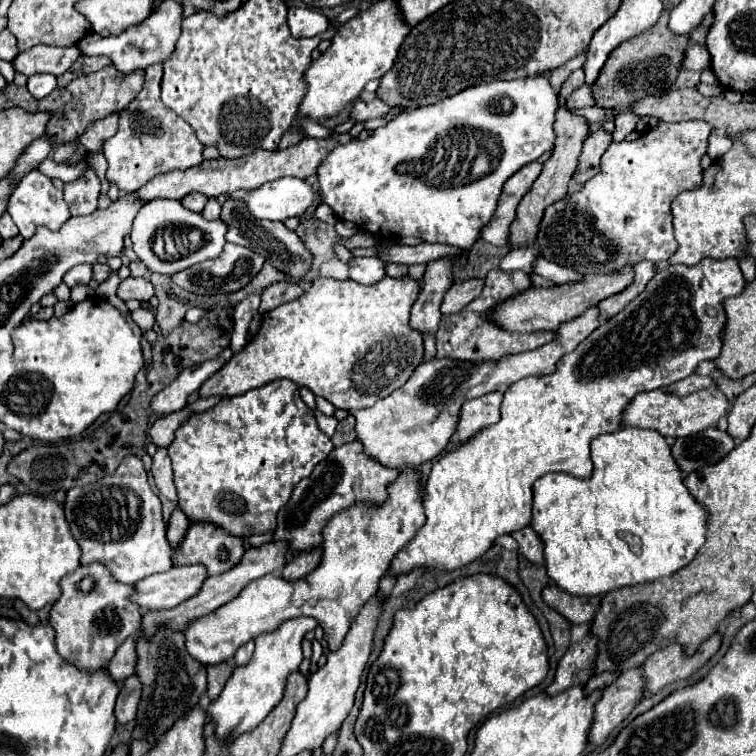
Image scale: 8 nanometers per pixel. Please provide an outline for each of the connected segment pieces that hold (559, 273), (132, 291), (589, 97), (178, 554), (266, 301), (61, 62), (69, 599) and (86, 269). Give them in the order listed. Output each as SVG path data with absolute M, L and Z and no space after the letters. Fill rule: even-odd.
M541 256L541 258L537 260L537 264L535 264L535 274L543 276L543 278L549 278L549 280L553 280L553 282L557 282L557 284L567 284L583 280L582 274L571 272L571 270L563 270L563 268L557 266L557 264L547 262L543 256Z
M127 278L127 280L121 282L121 286L119 286L119 290L117 290L117 296L119 296L121 300L135 298L135 300L147 304L147 302L155 296L153 290L155 290L155 288L153 288L153 284L151 284L147 278Z
M583 84L579 90L575 90L573 96L569 96L567 104L569 104L571 108L593 108L593 106L595 106L595 96L593 96L591 88L587 88L587 86Z
M211 522L191 524L185 542L173 550L173 560L175 564L205 564L209 576L223 574L241 560L243 544L243 538Z
M275 282L271 286L267 286L261 294L261 308L259 312L265 314L271 308L277 308L283 302L295 300L299 294L303 294L303 288L295 282Z
M35 46L27 52L17 54L13 60L15 72L21 72L23 76L33 76L33 74L53 74L59 76L65 70L71 68L71 64L79 58L79 50L75 46L69 48L55 48L55 46Z
M93 562L81 564L75 572L67 574L61 580L61 590L63 594L53 604L49 618L51 626L55 628L55 638L59 636L57 652L77 668L83 670L105 668L115 650L125 642L125 638L135 636L135 632L139 632L143 610L139 604L131 600L131 596L135 594L135 586L117 582L103 562ZM85 576L95 578L95 588L89 594L83 594L77 586Z
M79 264L75 268L71 268L65 276L63 276L63 282L73 288L77 284L89 284L91 282L91 264Z

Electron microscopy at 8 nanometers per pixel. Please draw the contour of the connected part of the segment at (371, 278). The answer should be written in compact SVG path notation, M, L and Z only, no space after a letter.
M371 256L371 258L351 258L351 262L349 262L349 278L359 282L359 284L371 286L371 284L379 282L385 276L383 266L385 264L375 256Z

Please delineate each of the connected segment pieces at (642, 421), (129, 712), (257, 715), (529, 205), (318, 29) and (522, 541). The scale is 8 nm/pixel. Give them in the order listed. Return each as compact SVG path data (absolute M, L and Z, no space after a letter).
M691 374L671 386L663 386L659 390L643 392L643 394L635 396L635 400L623 412L623 424L657 430L659 434L673 436L673 438L691 436L695 432L699 434L711 426L717 426L717 422L727 416L729 406L731 406L731 402L719 390L715 380L711 380L711 376Z
M137 676L127 678L121 684L121 694L117 698L117 706L115 706L115 716L119 724L127 724L131 720L135 720L137 716L137 708L141 702L141 682Z
M293 618L283 622L275 632L263 634L255 638L255 652L247 666L237 666L233 676L227 680L221 696L209 704L207 712L217 722L217 736L225 738L229 732L243 734L255 728L281 700L285 692L285 684L291 672L299 670L303 660L301 642L307 632L313 632L319 626L315 618Z
M563 104L559 108L559 112L557 112L557 118L555 118L555 134L557 134L555 150L553 150L551 158L545 162L541 176L533 182L531 190L521 200L521 204L517 208L517 218L511 224L511 244L513 244L513 248L519 248L519 246L525 246L525 244L535 242L537 228L539 228L539 222L541 222L541 216L543 216L543 210L549 204L561 200L567 194L567 184L569 184L569 180L571 180L571 176L573 176L573 172L577 168L577 160L579 160L579 154L583 150L583 142L589 136L589 122L587 122L585 116L575 114L569 106Z
M289 8L287 24L293 38L317 36L329 28L329 20L323 14L309 8Z
M527 526L523 530L517 530L511 536L517 540L519 552L525 558L529 558L533 564L541 564L543 562L543 542L541 542L539 534L531 526Z

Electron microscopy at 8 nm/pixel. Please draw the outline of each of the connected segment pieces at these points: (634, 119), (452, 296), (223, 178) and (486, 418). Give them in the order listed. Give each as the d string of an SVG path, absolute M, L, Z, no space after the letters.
M627 110L619 112L615 116L615 126L617 128L613 132L613 142L619 143L621 140L625 140L625 136L637 128L639 120L641 120L641 116L635 114L635 112L627 112Z
M471 278L465 282L457 282L449 288L449 292L445 294L445 300L441 304L441 312L443 314L455 314L459 312L463 306L467 306L469 302L473 302L475 298L481 296L485 286L485 280L481 278Z
M329 136L329 138L305 138L303 142L289 146L285 150L259 150L243 158L215 158L215 160L203 160L199 166L193 166L189 170L173 170L167 174L159 174L153 180L149 180L145 186L141 186L135 194L139 194L139 200L153 200L153 198L169 198L169 200L183 200L183 196L191 192L201 192L205 196L227 196L233 190L239 188L259 188L267 182L293 176L293 178L307 178L313 176L321 160L335 148L339 146L339 136Z
M491 392L487 396L463 404L455 432L461 444L467 444L477 432L499 420L501 400L503 400L503 392Z

